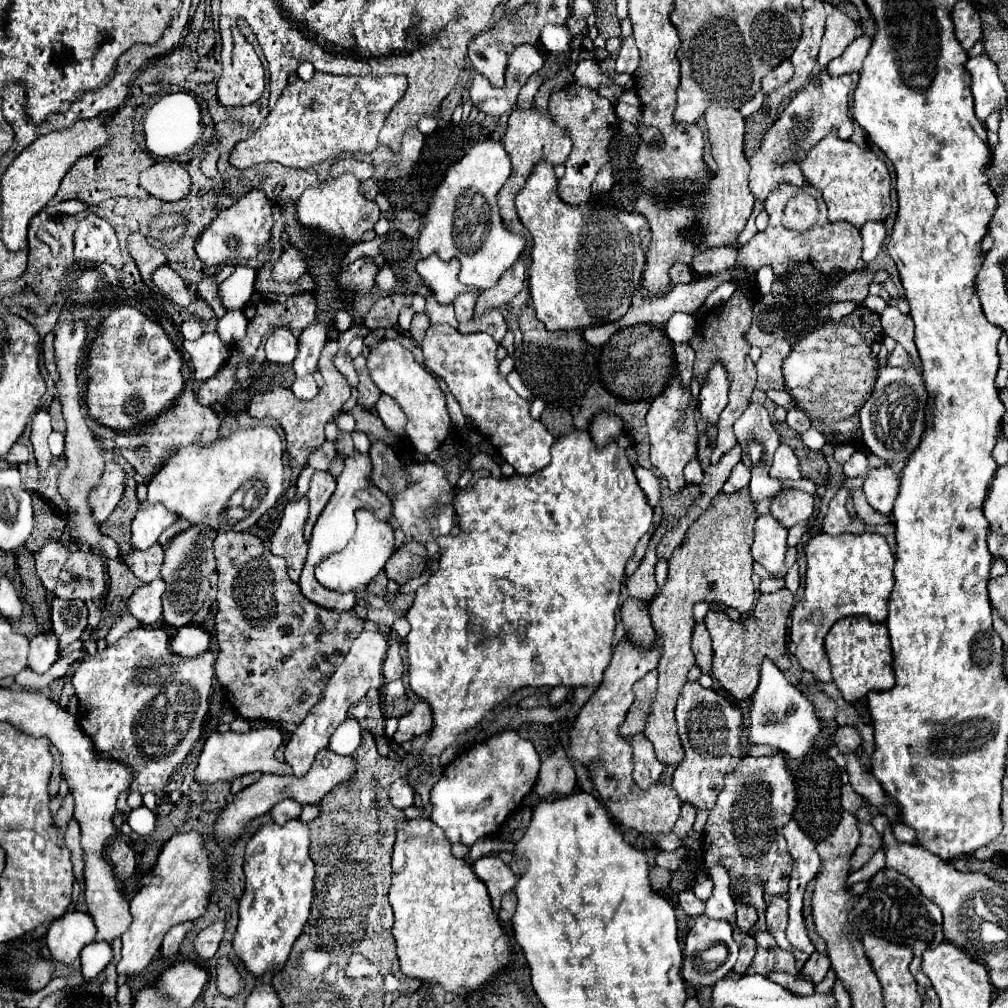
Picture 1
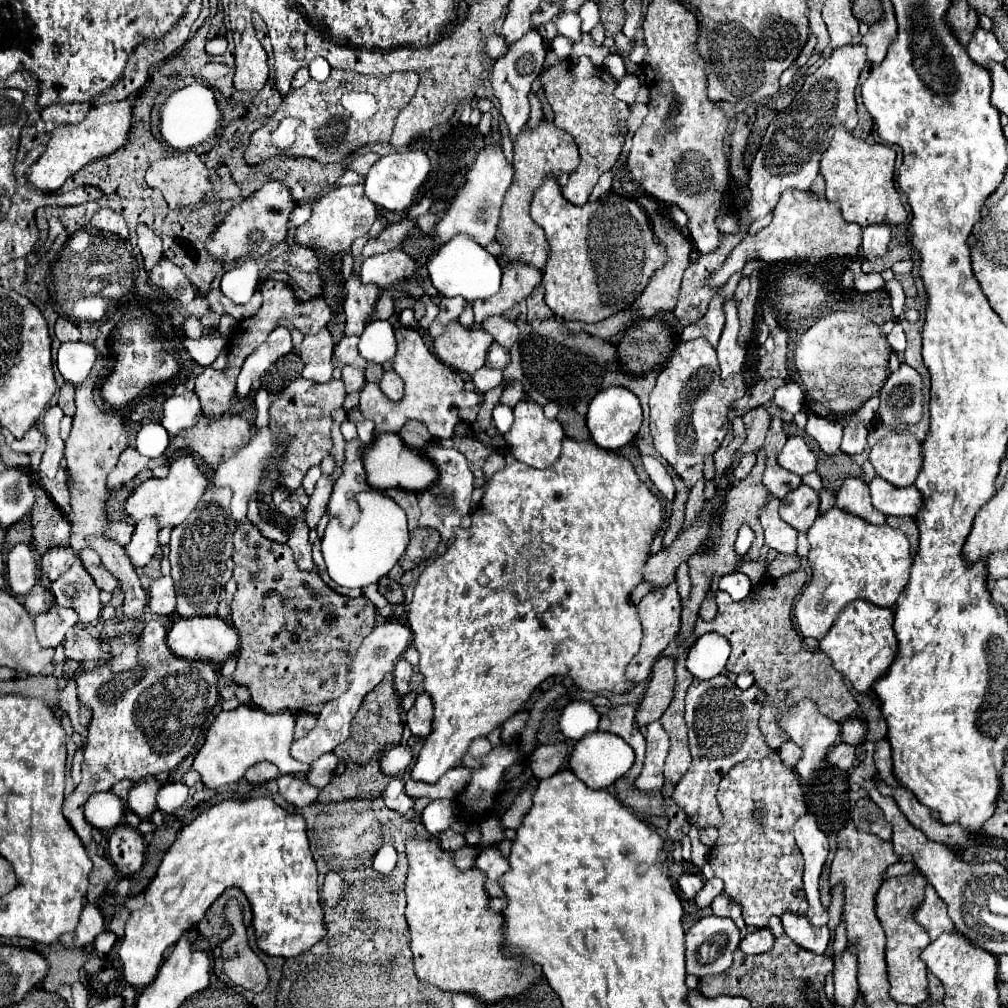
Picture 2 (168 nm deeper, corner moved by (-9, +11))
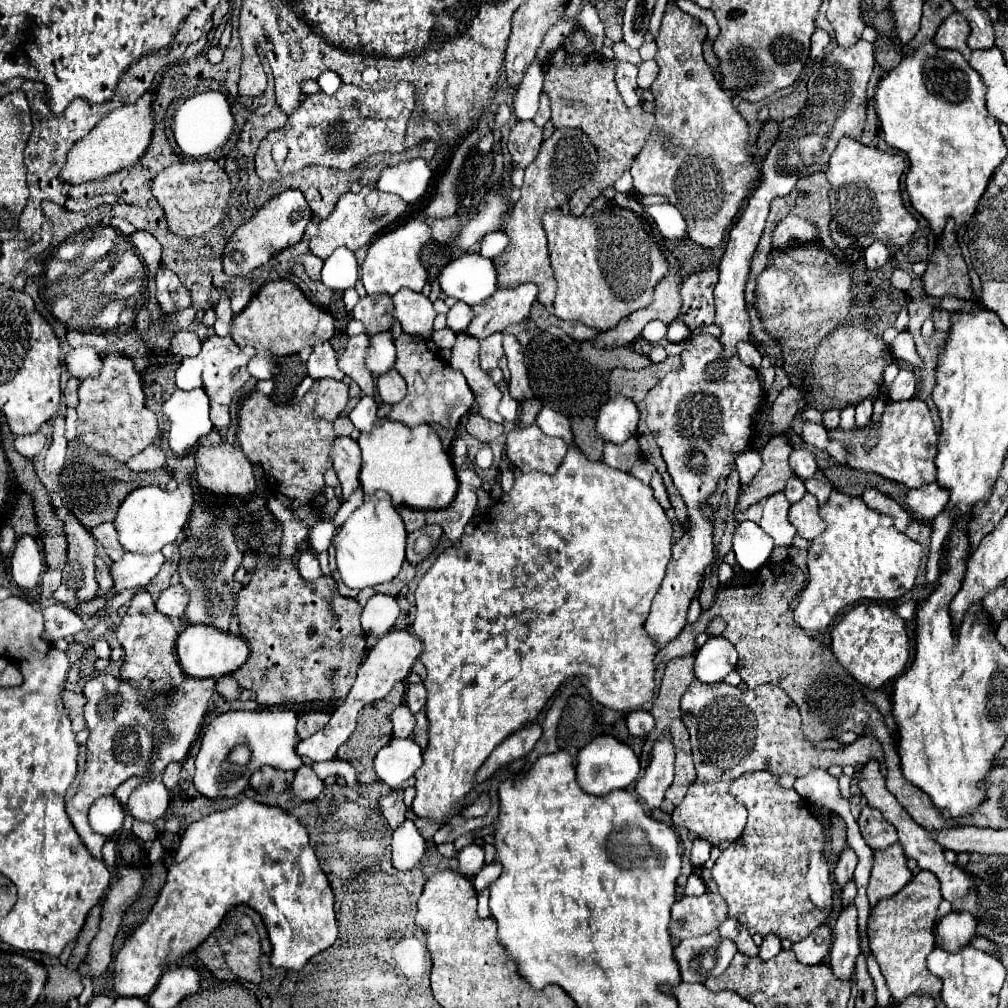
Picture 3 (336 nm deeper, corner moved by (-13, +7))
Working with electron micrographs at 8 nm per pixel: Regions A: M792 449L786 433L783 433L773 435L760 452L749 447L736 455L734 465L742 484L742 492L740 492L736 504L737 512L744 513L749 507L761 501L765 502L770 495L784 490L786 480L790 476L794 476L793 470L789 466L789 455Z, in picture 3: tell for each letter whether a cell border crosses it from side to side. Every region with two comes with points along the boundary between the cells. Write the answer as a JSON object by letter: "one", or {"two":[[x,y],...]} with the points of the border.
{"A":{"two":[[760,452],[760,468],[742,487]]}}

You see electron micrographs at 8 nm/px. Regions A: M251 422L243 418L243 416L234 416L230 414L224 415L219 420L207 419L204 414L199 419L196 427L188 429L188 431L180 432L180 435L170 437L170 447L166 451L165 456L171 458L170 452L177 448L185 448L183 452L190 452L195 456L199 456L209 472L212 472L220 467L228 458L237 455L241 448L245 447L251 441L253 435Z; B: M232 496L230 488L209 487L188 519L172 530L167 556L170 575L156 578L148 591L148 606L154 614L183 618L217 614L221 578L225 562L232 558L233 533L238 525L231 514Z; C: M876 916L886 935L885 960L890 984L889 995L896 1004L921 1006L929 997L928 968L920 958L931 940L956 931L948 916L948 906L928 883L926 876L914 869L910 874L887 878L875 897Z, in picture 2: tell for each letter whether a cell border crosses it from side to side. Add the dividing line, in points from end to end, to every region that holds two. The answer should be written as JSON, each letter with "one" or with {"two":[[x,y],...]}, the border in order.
{"A":"one","B":{"two":[[170,574],[175,588],[175,615]]},"C":{"two":[[928,883],[924,889],[924,897],[913,912],[913,918],[924,928],[931,939]]}}

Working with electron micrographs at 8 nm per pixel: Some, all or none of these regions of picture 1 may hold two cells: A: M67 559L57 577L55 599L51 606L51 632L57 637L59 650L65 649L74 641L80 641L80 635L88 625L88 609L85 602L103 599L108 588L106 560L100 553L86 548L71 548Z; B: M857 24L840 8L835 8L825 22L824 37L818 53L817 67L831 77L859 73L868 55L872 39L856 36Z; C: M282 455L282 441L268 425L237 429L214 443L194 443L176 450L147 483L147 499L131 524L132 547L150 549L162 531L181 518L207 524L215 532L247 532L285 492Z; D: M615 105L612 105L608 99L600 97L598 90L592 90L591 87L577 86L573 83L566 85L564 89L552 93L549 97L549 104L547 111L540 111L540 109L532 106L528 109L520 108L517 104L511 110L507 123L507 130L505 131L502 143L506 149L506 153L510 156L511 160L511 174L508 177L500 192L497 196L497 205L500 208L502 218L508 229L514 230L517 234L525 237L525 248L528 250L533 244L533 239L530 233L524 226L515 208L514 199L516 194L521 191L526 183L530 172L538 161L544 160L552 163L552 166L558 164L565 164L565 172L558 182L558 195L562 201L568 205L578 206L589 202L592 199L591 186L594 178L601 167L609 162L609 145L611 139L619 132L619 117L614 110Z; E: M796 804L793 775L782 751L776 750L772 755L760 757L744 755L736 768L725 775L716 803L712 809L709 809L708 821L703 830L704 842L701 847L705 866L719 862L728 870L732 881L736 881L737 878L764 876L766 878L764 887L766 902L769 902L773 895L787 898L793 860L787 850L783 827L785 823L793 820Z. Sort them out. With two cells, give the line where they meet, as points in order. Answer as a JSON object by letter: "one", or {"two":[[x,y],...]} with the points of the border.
{"A":{"two":[[55,597],[70,599],[85,601]]},"B":{"two":[[857,38],[836,56],[825,69]]},"C":{"two":[[141,507],[154,502],[160,502],[180,518]]},"D":{"two":[[548,111],[548,114],[569,136],[572,143],[565,163]]},"E":"one"}

